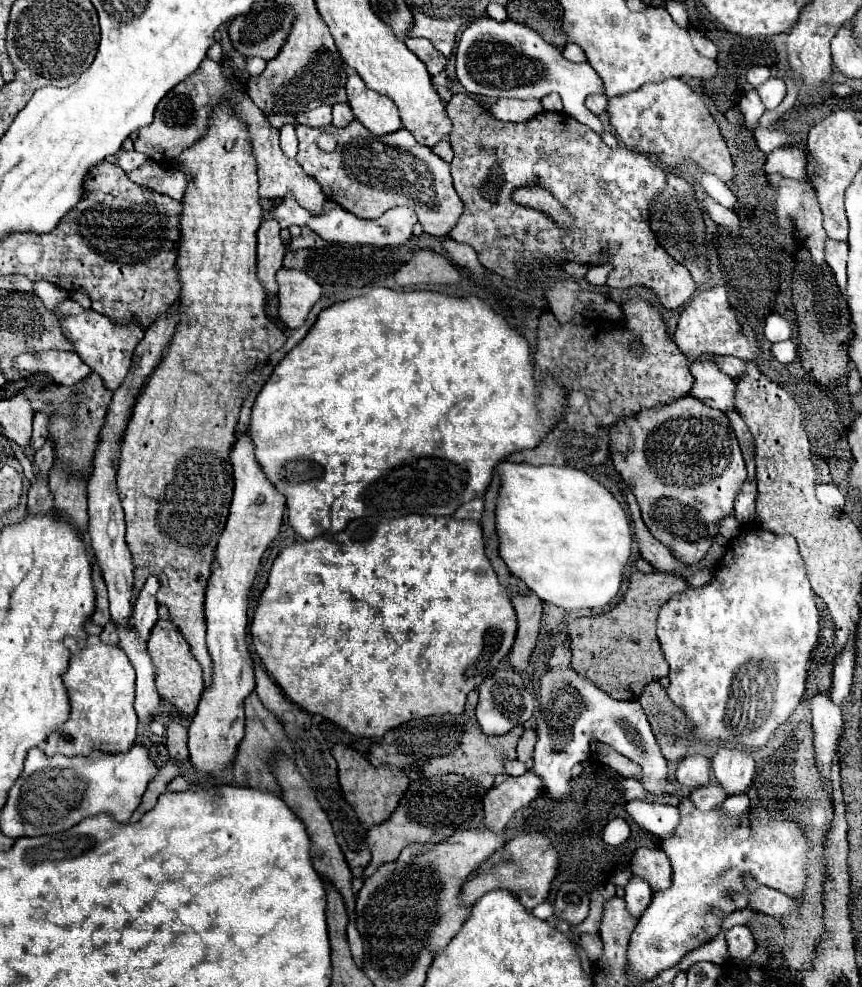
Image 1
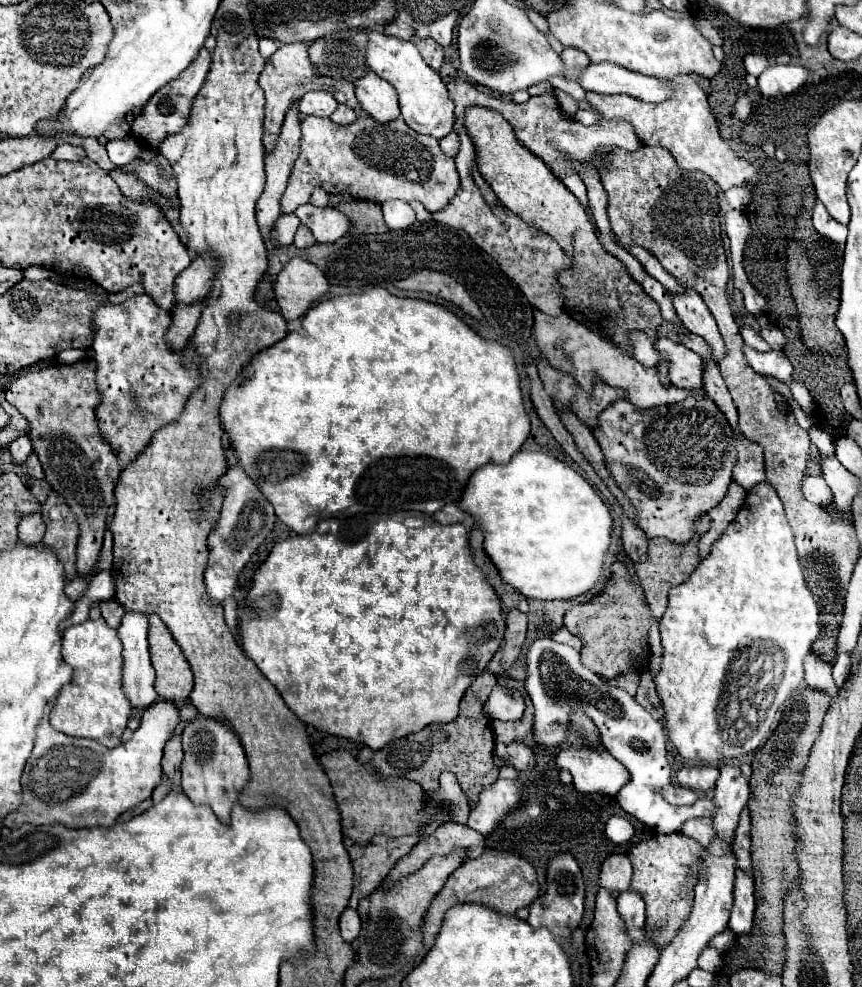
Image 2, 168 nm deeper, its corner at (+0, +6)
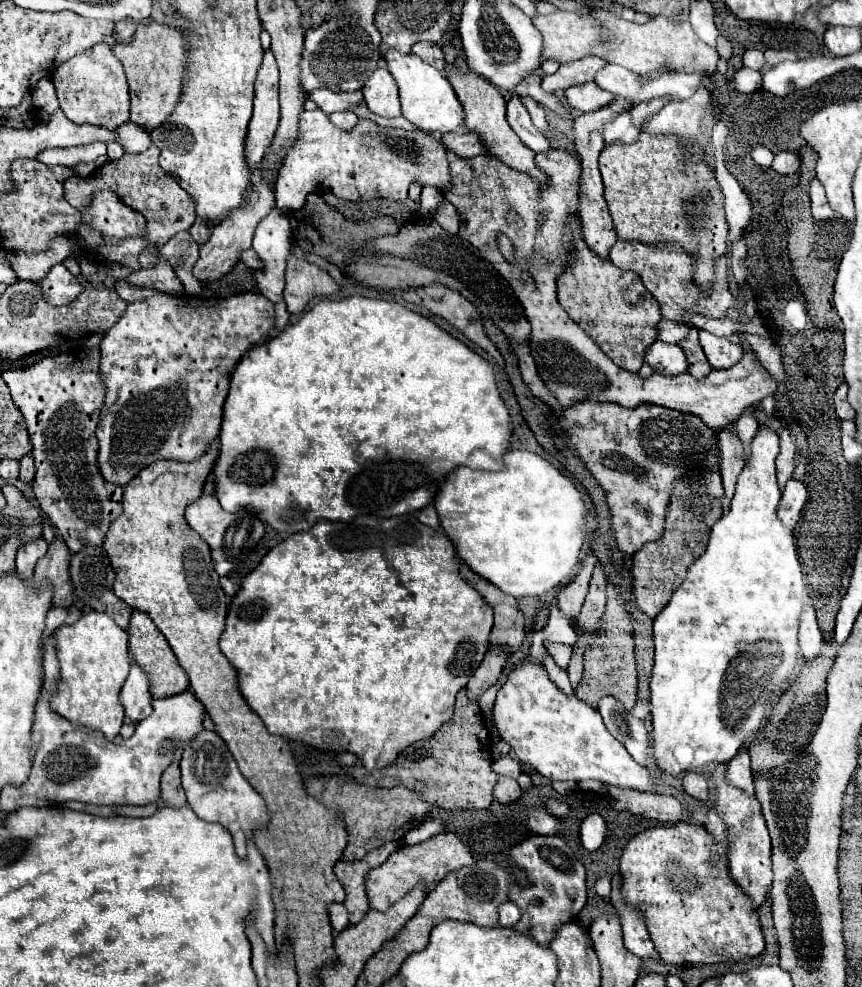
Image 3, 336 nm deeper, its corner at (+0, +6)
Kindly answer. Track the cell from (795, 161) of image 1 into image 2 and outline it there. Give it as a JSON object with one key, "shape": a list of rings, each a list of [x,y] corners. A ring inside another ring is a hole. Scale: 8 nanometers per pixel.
{"shape":[[[687,74],[673,78],[673,84],[675,84],[675,96],[661,104],[645,104],[641,100],[633,100],[627,94],[605,96],[605,94],[597,94],[597,92],[587,92],[587,102],[591,104],[593,110],[597,110],[605,118],[629,120],[643,144],[661,146],[661,148],[669,150],[673,154],[673,158],[677,160],[679,168],[699,170],[699,172],[711,176],[723,192],[755,178],[757,168],[751,162],[735,156],[735,152],[721,140],[715,116],[707,104],[707,96],[699,88],[699,84]]]}

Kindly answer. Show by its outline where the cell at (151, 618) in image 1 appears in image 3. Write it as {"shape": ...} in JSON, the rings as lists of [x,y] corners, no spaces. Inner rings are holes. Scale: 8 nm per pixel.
{"shape":[[[131,662],[129,676],[121,690],[121,704],[125,708],[125,716],[133,722],[141,722],[151,714],[151,692],[149,692],[149,676],[143,668]]]}

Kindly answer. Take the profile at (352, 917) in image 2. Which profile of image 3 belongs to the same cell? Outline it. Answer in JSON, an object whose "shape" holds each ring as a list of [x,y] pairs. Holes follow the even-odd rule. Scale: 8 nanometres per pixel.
{"shape":[[[343,904],[329,906],[329,918],[331,918],[331,926],[335,932],[343,932],[349,926],[349,914]]]}

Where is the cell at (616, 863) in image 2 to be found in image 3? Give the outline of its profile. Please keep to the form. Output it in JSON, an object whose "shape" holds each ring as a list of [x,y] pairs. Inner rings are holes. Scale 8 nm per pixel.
{"shape":[[[605,874],[601,876],[597,882],[595,882],[595,892],[603,898],[610,897],[611,895],[611,874]]]}

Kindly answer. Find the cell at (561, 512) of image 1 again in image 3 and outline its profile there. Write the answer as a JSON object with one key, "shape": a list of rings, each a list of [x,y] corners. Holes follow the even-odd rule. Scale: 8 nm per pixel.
{"shape":[[[509,450],[505,454],[505,470],[501,472],[459,468],[441,484],[435,508],[445,534],[455,542],[457,554],[473,572],[485,576],[485,580],[509,596],[543,596],[551,590],[561,590],[575,578],[581,566],[581,550],[589,532],[587,502],[567,476],[535,452]]]}

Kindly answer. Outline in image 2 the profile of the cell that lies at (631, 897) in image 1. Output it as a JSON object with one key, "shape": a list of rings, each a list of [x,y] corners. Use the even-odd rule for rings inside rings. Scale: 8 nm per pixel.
{"shape":[[[621,892],[617,896],[617,912],[625,920],[631,940],[641,940],[645,936],[645,902],[637,892]]]}

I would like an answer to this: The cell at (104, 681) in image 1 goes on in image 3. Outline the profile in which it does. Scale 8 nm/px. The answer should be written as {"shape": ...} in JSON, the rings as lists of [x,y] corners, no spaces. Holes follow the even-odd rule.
{"shape":[[[87,612],[75,624],[55,630],[57,656],[61,662],[61,680],[57,684],[57,696],[53,696],[53,710],[67,718],[75,726],[99,730],[107,740],[119,734],[123,724],[123,706],[119,700],[121,686],[129,672],[129,636],[107,614]]]}

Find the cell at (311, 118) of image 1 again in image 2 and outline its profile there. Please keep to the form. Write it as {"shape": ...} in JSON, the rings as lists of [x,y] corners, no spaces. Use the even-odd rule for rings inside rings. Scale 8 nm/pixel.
{"shape":[[[307,92],[299,108],[303,114],[313,114],[313,116],[331,116],[331,112],[337,108],[337,100],[329,92]]]}

